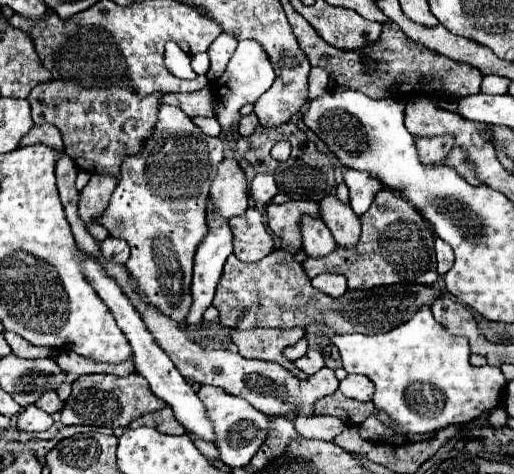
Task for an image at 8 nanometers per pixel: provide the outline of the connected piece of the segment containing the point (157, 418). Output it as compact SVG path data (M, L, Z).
M170 406L154 412L154 414L140 416L138 420L134 420L130 424L130 428L140 428L140 426L152 426L152 428L158 428L158 432L166 432L166 434L184 434L184 428L174 420Z

